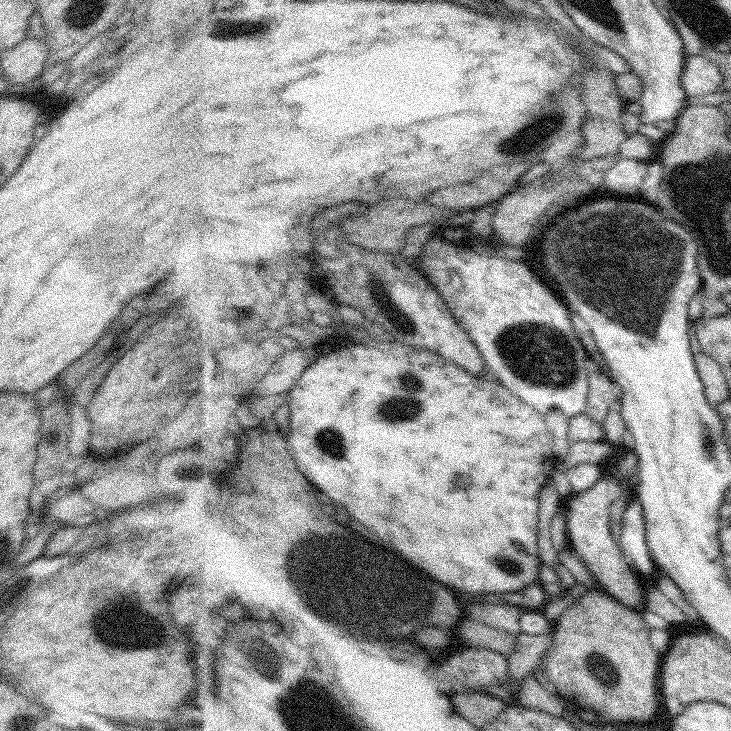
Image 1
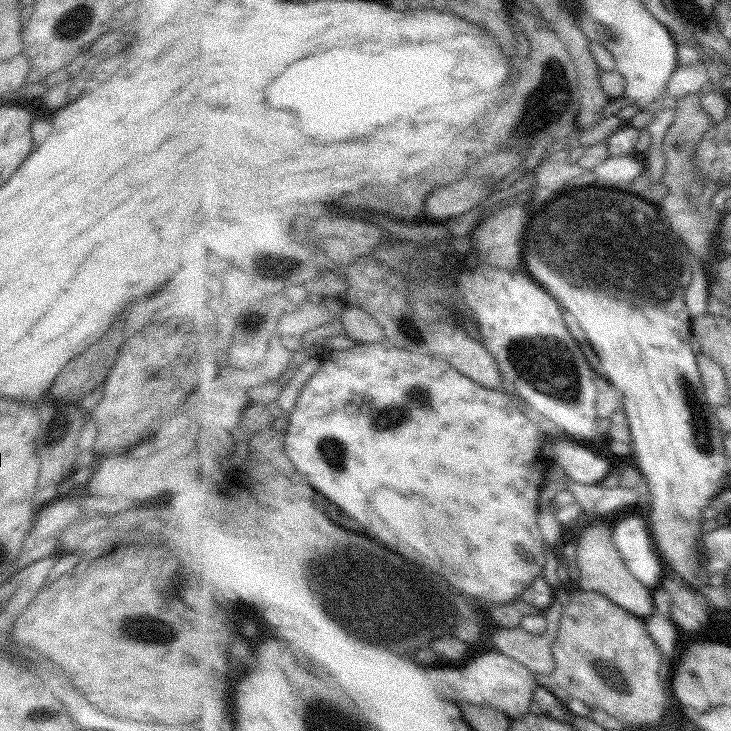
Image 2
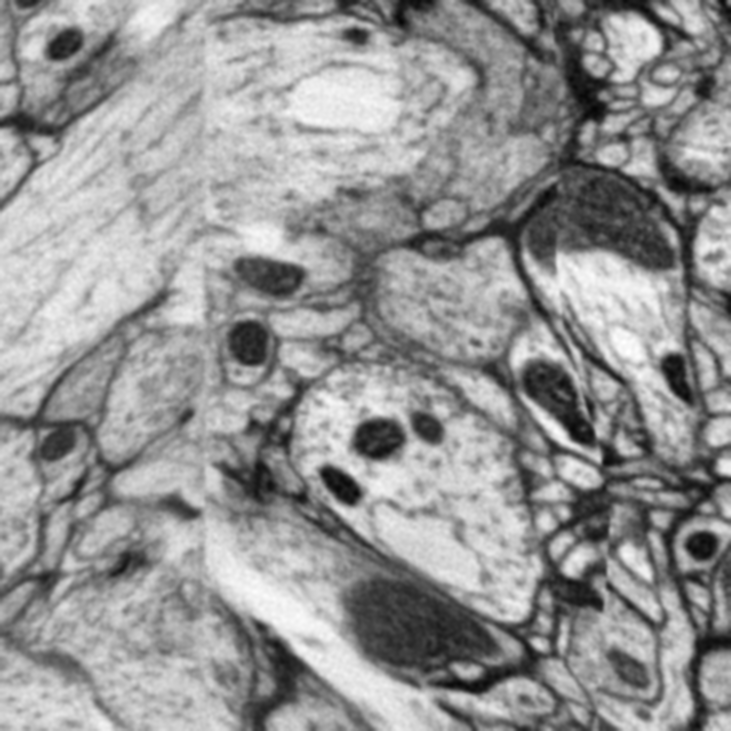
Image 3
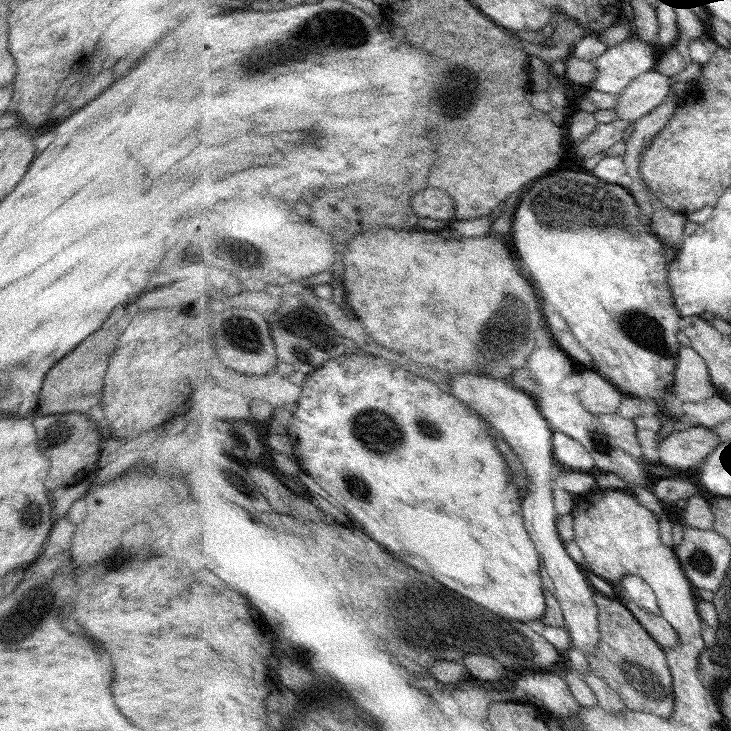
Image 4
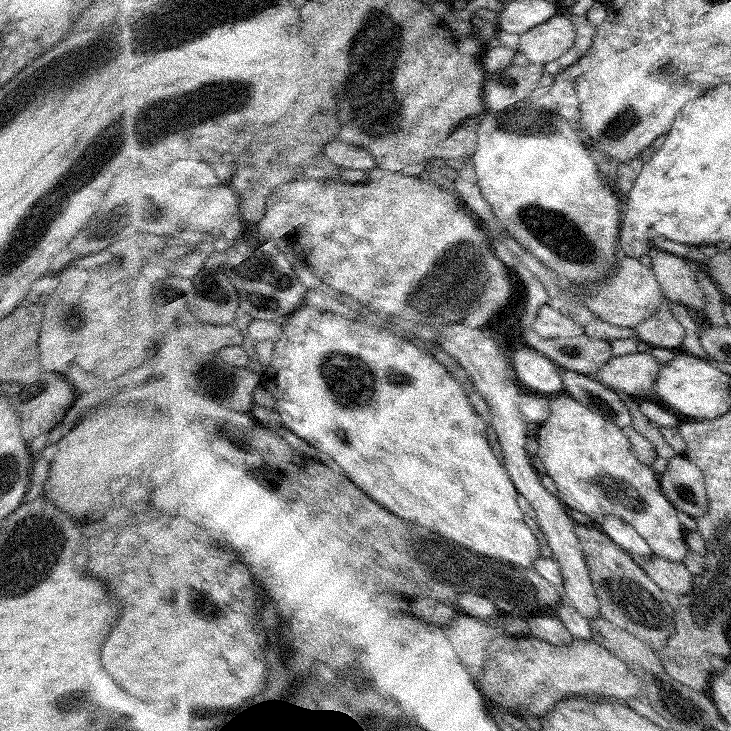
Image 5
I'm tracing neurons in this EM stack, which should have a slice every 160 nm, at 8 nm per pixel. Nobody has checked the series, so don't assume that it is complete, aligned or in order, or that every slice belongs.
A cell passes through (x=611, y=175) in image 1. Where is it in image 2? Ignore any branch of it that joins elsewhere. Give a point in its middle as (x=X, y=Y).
(x=619, y=170)

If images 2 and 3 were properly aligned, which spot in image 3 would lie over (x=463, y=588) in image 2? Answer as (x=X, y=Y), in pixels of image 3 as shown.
(x=464, y=601)

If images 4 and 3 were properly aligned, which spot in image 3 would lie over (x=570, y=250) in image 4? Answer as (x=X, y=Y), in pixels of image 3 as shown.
(x=569, y=237)

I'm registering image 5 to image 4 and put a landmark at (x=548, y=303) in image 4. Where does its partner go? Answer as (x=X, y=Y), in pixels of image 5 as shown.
(x=509, y=234)

